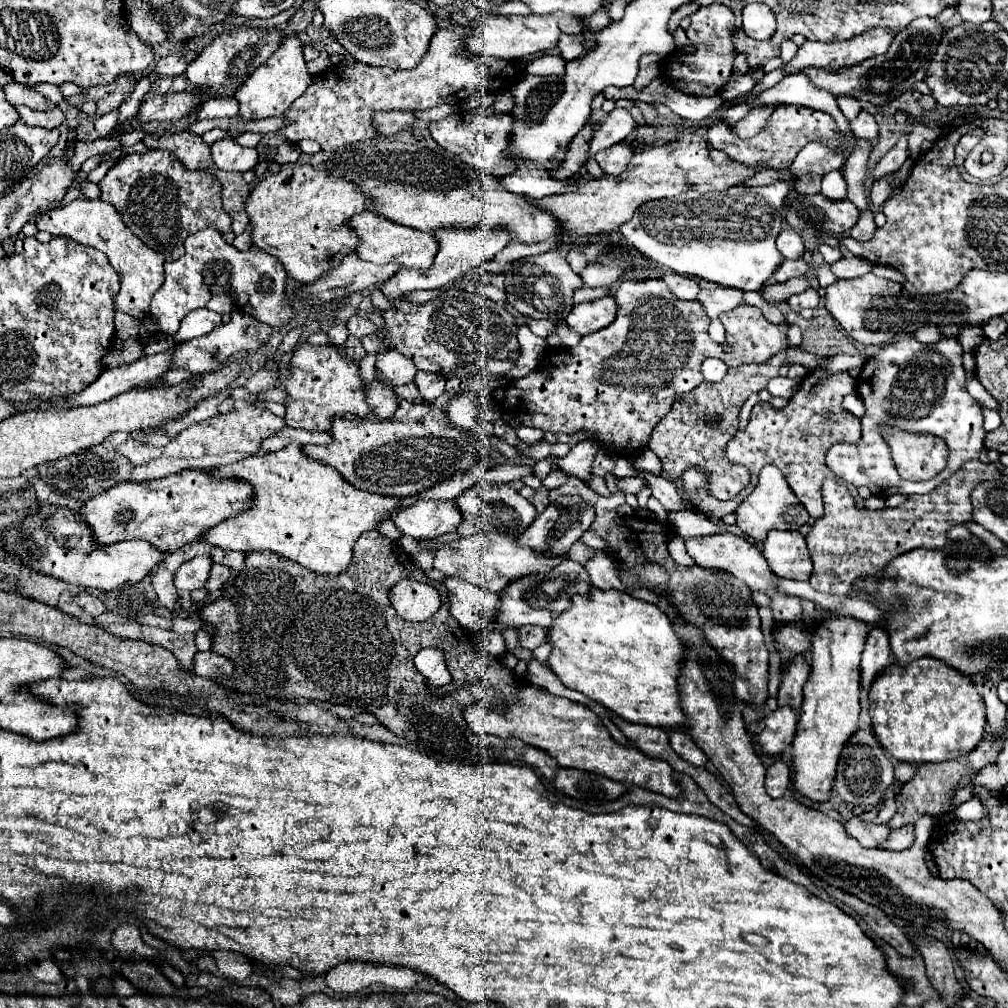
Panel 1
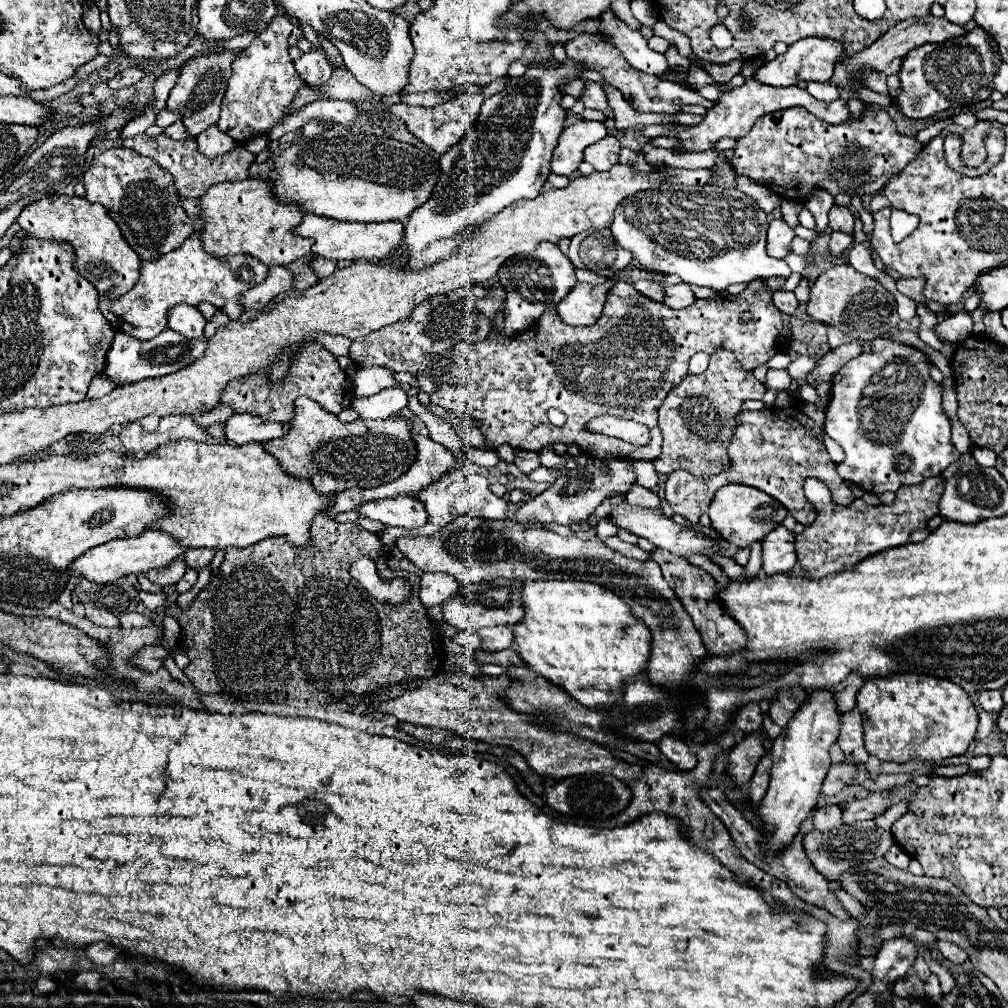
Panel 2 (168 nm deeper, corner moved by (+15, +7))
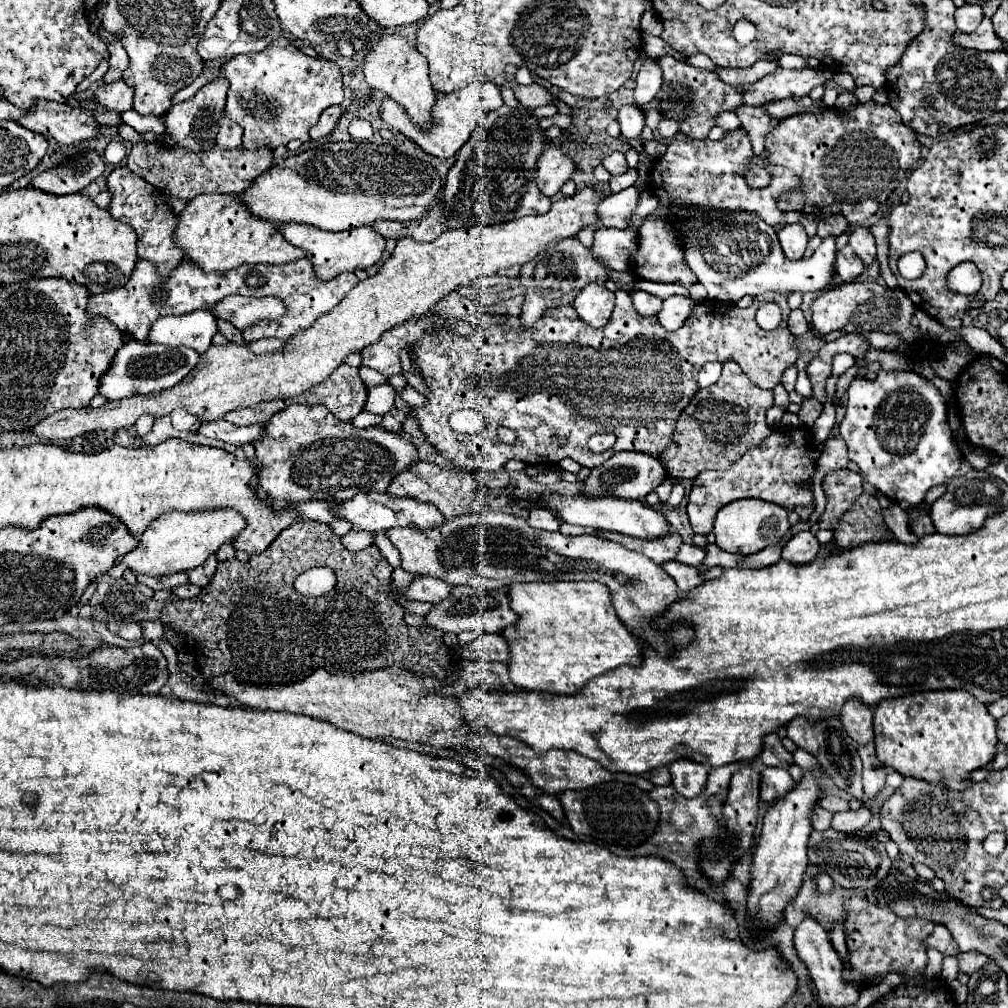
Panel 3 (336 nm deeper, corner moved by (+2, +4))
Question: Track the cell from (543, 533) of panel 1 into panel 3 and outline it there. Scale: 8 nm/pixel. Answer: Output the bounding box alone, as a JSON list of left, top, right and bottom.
[581,451,667,501]

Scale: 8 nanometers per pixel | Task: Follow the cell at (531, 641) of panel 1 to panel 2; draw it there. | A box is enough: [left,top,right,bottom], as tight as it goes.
[476,626,514,652]

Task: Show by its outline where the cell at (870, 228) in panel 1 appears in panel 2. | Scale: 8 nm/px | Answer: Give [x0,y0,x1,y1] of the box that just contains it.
[828,232,852,256]

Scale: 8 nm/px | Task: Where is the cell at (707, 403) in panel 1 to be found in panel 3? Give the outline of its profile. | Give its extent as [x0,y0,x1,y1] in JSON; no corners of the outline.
[659,361,773,479]

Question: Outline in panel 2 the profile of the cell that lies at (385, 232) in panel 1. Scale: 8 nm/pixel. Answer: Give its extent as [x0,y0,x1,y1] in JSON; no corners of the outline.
[294,214,404,262]

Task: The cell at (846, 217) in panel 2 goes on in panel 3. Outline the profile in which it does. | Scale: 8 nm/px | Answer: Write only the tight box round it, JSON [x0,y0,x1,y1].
[849,225,875,265]

